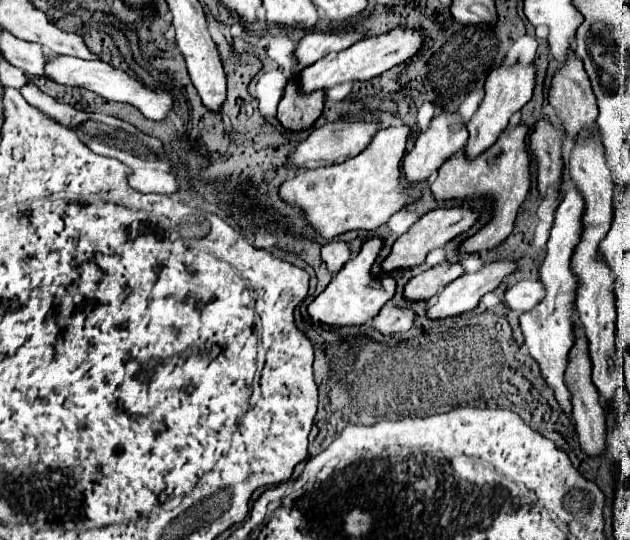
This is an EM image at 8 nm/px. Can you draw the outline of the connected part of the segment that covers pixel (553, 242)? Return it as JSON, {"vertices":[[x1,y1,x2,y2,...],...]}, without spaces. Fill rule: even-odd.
{"vertices":[[572,185,562,203,556,209,554,227,550,231,548,239,548,253,544,259,544,265,540,267,540,279,546,287,546,297,528,313,520,317,520,327,524,333,524,347,528,355,538,363,542,379,548,383,548,387,554,391,556,401,560,403,562,411,572,419,572,393,568,389,568,383,564,381,564,373,568,367,568,355,574,347,574,331,576,331,576,289,578,289,578,277,572,273,572,255,576,245,580,243,582,235,582,215,584,215,584,199,580,197,580,191]]}

